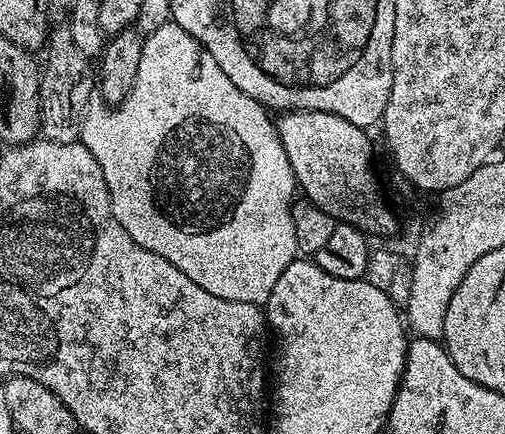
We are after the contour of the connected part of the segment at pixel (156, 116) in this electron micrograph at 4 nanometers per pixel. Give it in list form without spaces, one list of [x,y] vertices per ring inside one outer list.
[[[168,23],[160,26],[160,30],[149,33],[143,39],[144,54],[140,54],[140,70],[136,74],[136,82],[132,86],[132,90],[128,94],[128,98],[124,103],[117,105],[114,109],[110,109],[109,105],[100,96],[95,96],[88,104],[88,113],[85,114],[84,126],[81,127],[79,136],[80,142],[88,150],[92,150],[92,158],[96,158],[96,162],[100,162],[100,170],[102,177],[106,183],[106,188],[110,192],[110,212],[116,218],[116,222],[120,222],[120,226],[124,226],[124,230],[128,230],[128,234],[138,245],[144,250],[152,250],[152,254],[160,254],[160,258],[168,258],[168,262],[172,262],[172,266],[176,266],[176,270],[180,270],[184,274],[188,274],[188,278],[192,278],[192,282],[196,282],[196,286],[200,286],[204,290],[208,290],[208,294],[216,294],[216,298],[224,298],[232,302],[252,302],[259,306],[265,305],[266,299],[272,294],[272,286],[276,286],[280,274],[284,274],[284,270],[299,255],[296,246],[296,230],[292,230],[292,214],[290,206],[292,203],[292,195],[290,196],[290,184],[292,188],[292,173],[290,163],[282,149],[282,143],[278,137],[278,130],[275,121],[272,119],[271,113],[260,102],[256,102],[256,98],[248,98],[248,94],[244,94],[244,90],[240,90],[240,86],[236,86],[230,79],[228,74],[224,74],[224,70],[220,70],[220,65],[216,62],[216,58],[212,58],[212,54],[208,54],[208,50],[195,38],[192,34],[188,34],[179,24]]]

